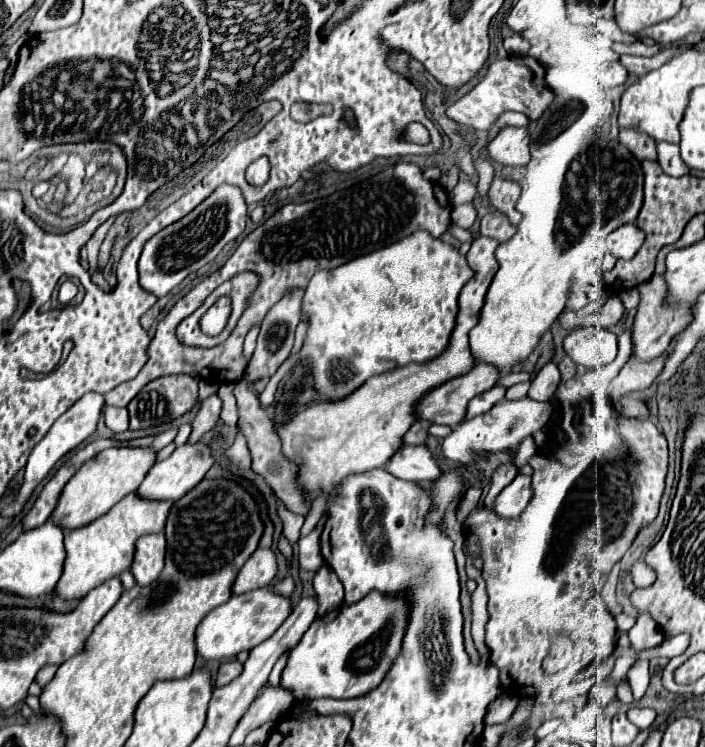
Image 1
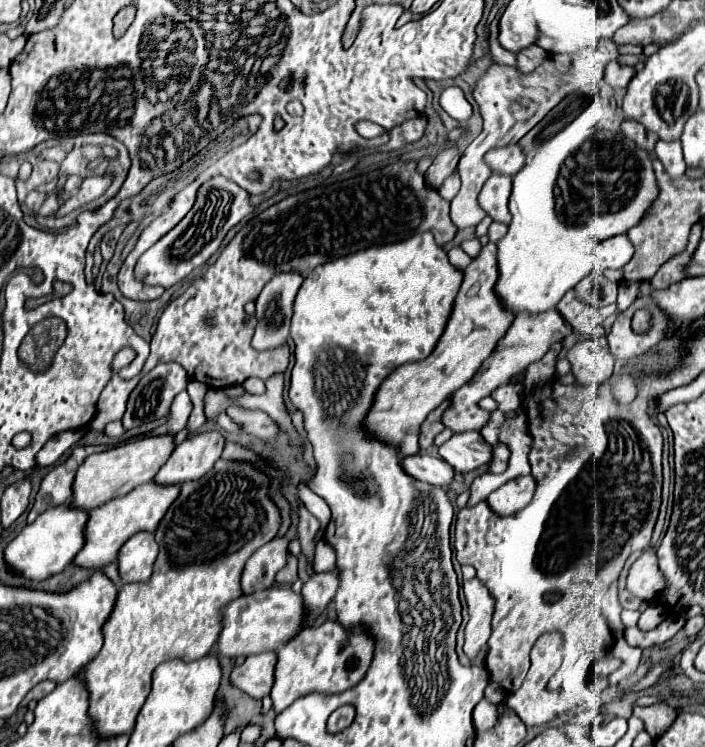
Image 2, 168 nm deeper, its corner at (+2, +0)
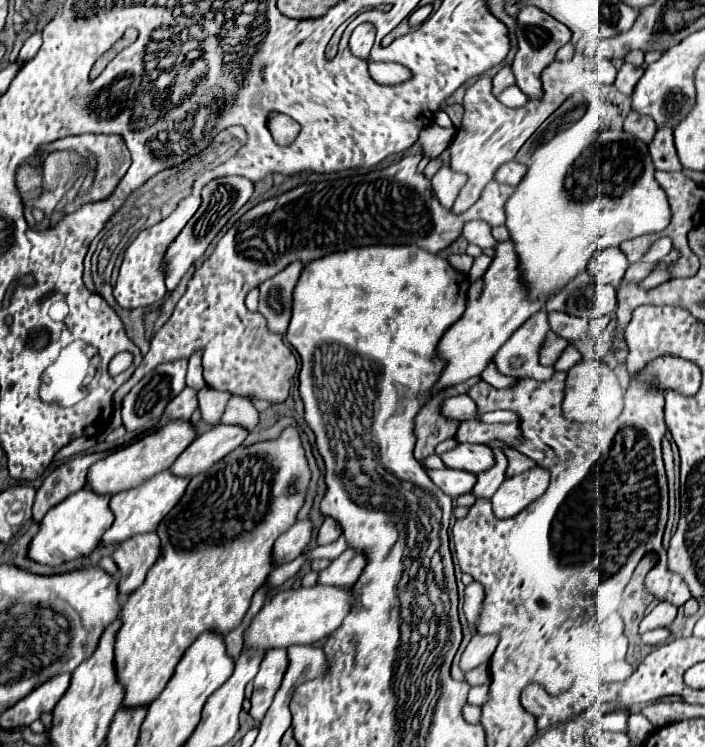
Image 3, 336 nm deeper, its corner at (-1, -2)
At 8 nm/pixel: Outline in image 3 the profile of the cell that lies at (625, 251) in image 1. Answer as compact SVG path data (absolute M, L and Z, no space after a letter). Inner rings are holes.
M608 247L608 249L592 255L592 259L588 263L588 273L598 283L616 283L618 285L626 273L628 265L630 263L620 247Z

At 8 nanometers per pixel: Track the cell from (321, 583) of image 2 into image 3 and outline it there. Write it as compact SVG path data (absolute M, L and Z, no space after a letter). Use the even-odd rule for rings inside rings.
M346 549L338 559L334 559L324 571L318 573L318 585L336 585L336 587L352 587L360 577L366 561L362 553L354 549Z

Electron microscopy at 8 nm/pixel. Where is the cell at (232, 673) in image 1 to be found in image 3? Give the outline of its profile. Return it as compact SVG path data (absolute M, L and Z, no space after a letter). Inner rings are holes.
M272 649L266 651L262 663L260 663L260 671L254 677L254 693L252 693L252 709L250 715L260 721L264 719L278 687L280 681L286 673L288 667L288 659L286 659L286 649Z

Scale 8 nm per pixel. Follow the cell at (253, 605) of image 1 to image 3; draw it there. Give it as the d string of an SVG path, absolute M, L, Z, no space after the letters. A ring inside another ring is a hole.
M326 585L286 589L276 593L252 619L252 623L244 631L244 647L262 651L276 647L286 649L292 645L312 645L328 637L332 631L336 631L348 613L350 613L350 589Z

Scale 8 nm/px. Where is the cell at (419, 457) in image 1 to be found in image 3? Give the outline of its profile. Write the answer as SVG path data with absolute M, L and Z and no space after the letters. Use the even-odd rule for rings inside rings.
M444 467L444 469L426 469L426 473L432 479L432 483L438 485L450 497L470 493L474 483L476 483L476 475L468 473L468 471L458 471L458 469Z

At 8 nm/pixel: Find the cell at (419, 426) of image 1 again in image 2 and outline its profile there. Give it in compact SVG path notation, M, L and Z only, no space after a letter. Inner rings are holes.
M451 397L447 401L443 401L435 411L431 411L427 415L427 419L421 423L421 431L419 431L419 445L421 445L421 451L425 451L429 445L433 445L433 439L437 437L437 433L441 433L445 429L445 425L441 423L441 417L445 413L445 409L451 405Z

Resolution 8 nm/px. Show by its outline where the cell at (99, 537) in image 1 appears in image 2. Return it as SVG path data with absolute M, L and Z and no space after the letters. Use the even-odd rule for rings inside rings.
M155 481L143 483L139 487L135 487L131 493L111 499L105 505L93 509L89 513L89 521L87 521L87 541L83 545L83 549L79 551L79 555L75 557L75 563L81 567L105 567L107 563L117 559L117 553L121 549L121 545L133 537L139 531L155 531L159 521L163 519L165 511L169 509L169 505L177 499L179 495L177 485L159 485Z

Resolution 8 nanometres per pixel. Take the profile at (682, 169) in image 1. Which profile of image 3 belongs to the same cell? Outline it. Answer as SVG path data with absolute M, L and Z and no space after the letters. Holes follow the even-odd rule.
M664 127L658 129L652 143L648 145L652 161L656 165L656 169L662 171L682 171L682 163L676 155L676 147L674 147L674 139L672 139L672 129Z

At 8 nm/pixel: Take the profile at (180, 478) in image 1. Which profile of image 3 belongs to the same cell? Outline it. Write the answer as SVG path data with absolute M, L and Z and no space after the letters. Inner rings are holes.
M214 425L186 447L186 451L172 463L170 473L178 477L200 475L234 451L246 435L248 431L238 425Z

